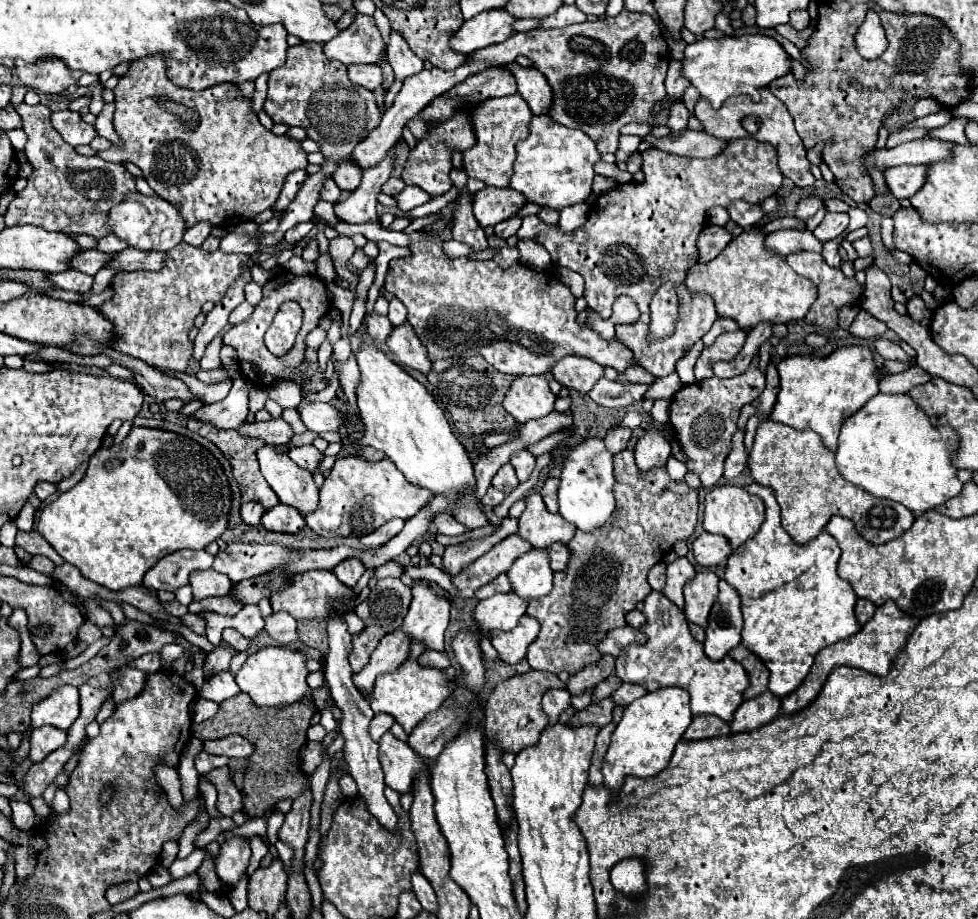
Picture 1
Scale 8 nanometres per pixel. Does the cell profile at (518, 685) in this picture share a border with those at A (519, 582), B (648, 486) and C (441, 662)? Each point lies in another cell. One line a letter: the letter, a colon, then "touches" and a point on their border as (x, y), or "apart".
A: apart
B: touches (544, 670)
C: apart

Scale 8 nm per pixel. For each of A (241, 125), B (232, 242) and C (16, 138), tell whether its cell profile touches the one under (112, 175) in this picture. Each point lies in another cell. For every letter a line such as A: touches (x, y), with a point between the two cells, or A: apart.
A: touches (108, 160)
B: apart
C: touches (27, 139)

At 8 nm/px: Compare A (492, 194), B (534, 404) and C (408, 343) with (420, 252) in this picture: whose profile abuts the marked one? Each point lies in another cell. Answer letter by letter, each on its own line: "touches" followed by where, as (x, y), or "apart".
A: apart
B: touches (532, 374)
C: touches (420, 341)

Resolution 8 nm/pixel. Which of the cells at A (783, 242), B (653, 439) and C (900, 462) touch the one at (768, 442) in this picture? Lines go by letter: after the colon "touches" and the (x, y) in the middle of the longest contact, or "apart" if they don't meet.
A: apart
B: apart
C: touches (868, 492)

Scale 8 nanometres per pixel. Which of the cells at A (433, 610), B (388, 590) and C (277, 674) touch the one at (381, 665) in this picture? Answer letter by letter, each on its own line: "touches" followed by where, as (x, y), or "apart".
A: touches (405, 634)
B: touches (375, 648)
C: apart

